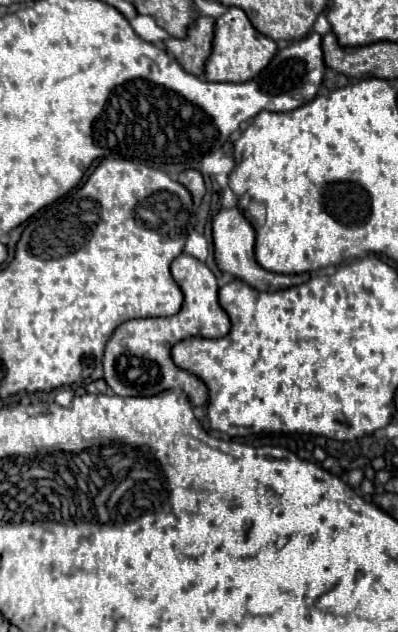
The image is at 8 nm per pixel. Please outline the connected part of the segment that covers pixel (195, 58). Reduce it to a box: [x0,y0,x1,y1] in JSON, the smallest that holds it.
[163,16,215,76]

